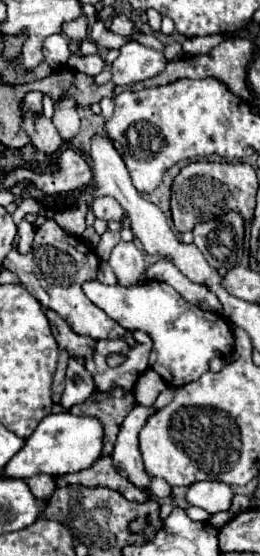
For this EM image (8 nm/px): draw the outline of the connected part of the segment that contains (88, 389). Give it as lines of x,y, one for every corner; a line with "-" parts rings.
70,358
68,370
66,370
66,388
60,400
60,406
64,410
70,410
74,404
82,404
92,392
94,392
94,380
92,374
80,364
76,358

